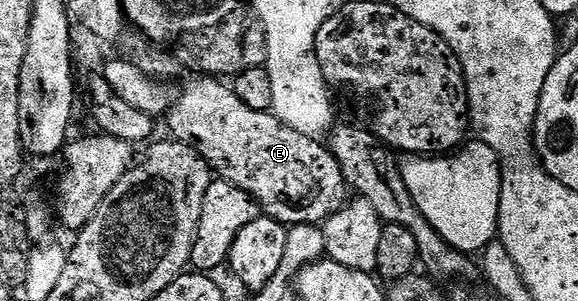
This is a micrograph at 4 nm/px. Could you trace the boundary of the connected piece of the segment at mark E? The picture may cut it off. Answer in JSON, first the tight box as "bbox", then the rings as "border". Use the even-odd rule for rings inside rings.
{"bbox":[166,76,350,227],"border":[[[203,76],[204,78],[192,78],[184,86],[184,95],[175,99],[174,105],[166,115],[168,121],[168,130],[175,141],[186,144],[190,148],[194,148],[199,154],[206,159],[209,168],[217,179],[234,184],[238,188],[242,188],[242,192],[246,192],[251,198],[255,199],[256,205],[261,207],[263,213],[267,217],[278,220],[287,224],[289,227],[303,226],[305,224],[323,224],[332,214],[337,214],[350,198],[350,187],[344,180],[344,173],[338,164],[338,160],[333,156],[331,149],[323,141],[311,138],[310,136],[302,136],[302,132],[294,132],[294,128],[284,125],[276,119],[275,114],[267,110],[255,110],[254,108],[246,108],[246,104],[242,104],[242,100],[238,100],[238,96],[232,91],[231,85],[223,86],[221,79],[216,76]]]}

